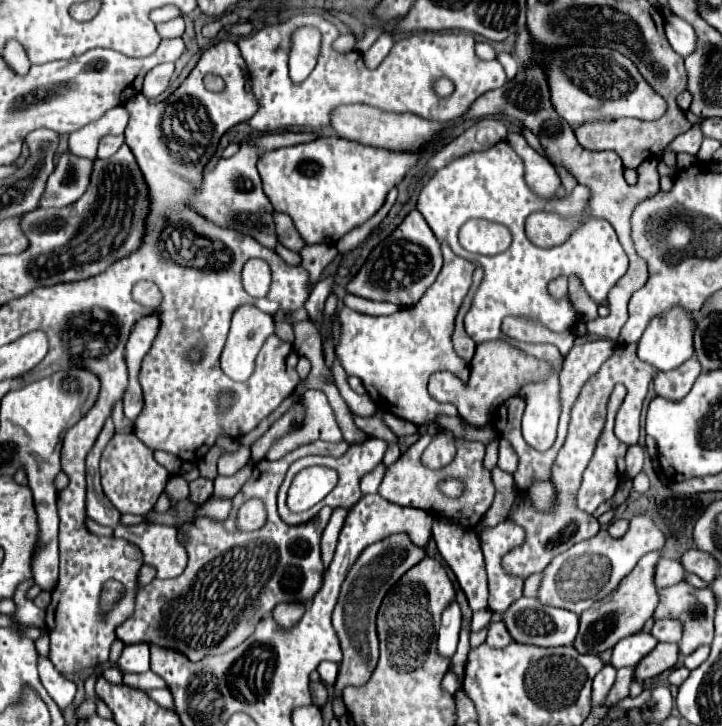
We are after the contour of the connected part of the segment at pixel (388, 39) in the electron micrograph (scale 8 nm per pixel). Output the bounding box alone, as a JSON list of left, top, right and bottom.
[364,32,394,68]

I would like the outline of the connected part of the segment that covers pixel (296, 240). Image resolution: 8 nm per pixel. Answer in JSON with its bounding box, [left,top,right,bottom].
[274,212,304,252]

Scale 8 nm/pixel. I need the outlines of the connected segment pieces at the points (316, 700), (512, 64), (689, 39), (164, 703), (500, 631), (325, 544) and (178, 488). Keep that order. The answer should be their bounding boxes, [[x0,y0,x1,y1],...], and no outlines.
[[310,681,329,707],[496,50,518,78],[666,14,696,56],[146,690,174,710],[486,622,512,648],[322,510,348,566],[166,476,188,504]]

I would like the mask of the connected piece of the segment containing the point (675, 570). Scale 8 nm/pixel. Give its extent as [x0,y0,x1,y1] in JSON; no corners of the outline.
[656,560,686,588]

